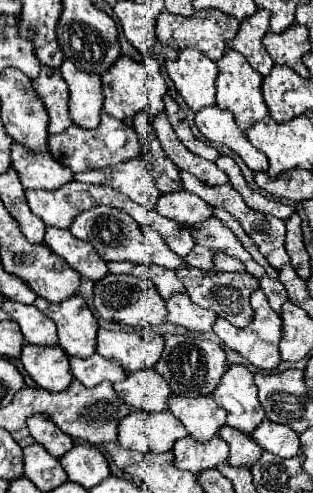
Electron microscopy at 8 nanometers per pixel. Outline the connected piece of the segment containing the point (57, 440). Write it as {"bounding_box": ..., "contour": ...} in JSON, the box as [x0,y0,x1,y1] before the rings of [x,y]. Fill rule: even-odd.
{"bounding_box":[27,415,73,459],"contour":[[[33,415],[27,421],[27,425],[35,443],[43,445],[57,459],[63,457],[73,447],[73,439],[67,433],[63,433],[55,423],[47,421],[45,415]]]}

